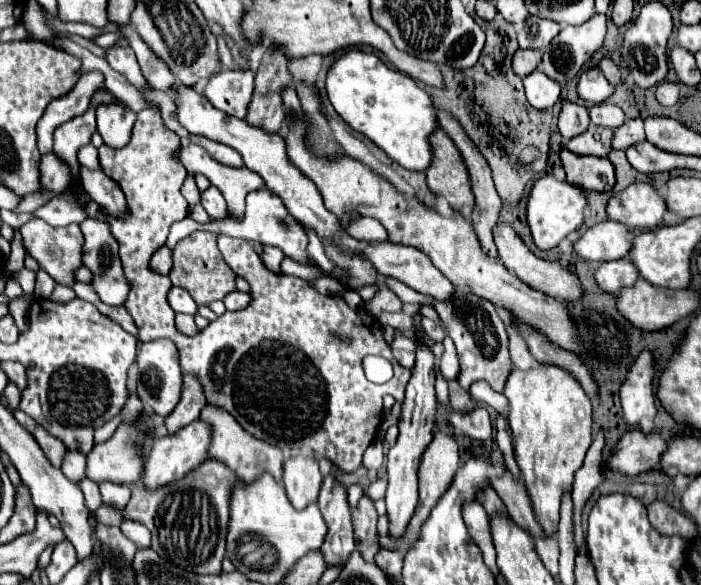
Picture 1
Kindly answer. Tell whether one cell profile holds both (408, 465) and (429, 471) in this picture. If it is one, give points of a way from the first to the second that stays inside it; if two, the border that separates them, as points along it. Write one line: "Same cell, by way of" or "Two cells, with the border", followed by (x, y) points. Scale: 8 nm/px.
Two cells, with the border (409, 522), (414, 516), (414, 511), (419, 503), (418, 469), (420, 459), (422, 458), (422, 453), (428, 448), (432, 440), (433, 428), (436, 427)

